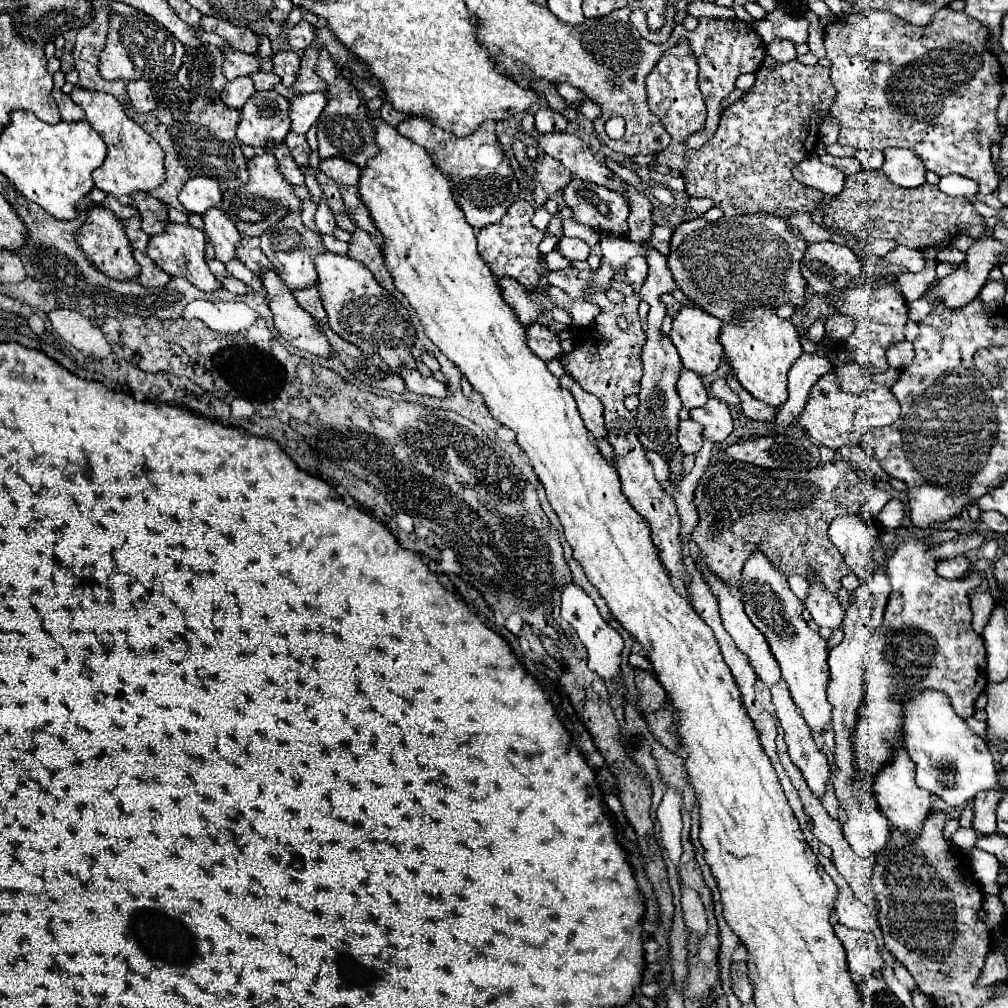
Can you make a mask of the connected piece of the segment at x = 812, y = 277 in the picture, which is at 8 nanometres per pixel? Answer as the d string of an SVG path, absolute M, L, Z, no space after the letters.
M814 242L802 256L802 276L818 294L832 294L862 276L864 264L856 254L834 242Z

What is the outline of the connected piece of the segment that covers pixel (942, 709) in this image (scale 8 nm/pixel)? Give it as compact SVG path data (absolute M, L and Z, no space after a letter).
M922 690L918 694L894 694L892 700L902 702L902 734L904 734L904 748L908 750L912 762L916 764L916 784L932 794L936 794L940 800L944 800L948 806L964 806L962 802L972 800L978 790L990 790L998 786L998 774L994 766L994 758L984 744L984 740L970 730L966 720L962 720L952 704L950 698L944 692L934 690Z

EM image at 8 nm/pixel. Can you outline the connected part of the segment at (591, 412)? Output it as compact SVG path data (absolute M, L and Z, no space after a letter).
M562 374L560 386L566 388L566 390L570 390L570 394L574 396L574 400L576 400L576 404L578 404L578 410L580 410L580 416L582 416L582 420L584 420L586 430L588 430L594 438L604 440L604 438L606 438L606 430L604 430L604 418L602 418L602 402L600 402L596 396L584 392L584 390L580 388L580 384L576 384L576 382L572 380L570 374Z

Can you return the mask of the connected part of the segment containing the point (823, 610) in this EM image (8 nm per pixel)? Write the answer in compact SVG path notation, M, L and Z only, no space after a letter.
M810 570L808 584L810 588L806 598L806 610L812 614L812 620L818 626L828 626L830 630L840 628L840 622L844 620L844 608L840 606L836 596L826 590L814 570Z

